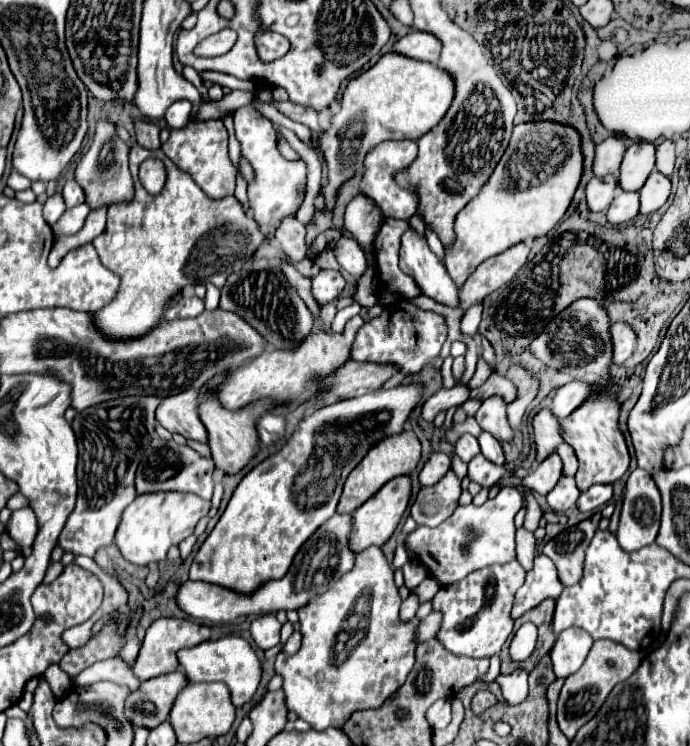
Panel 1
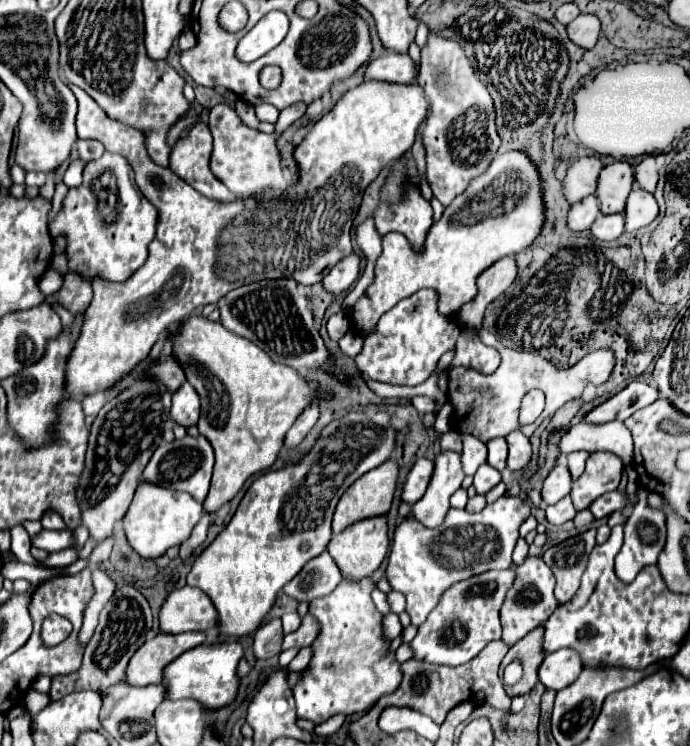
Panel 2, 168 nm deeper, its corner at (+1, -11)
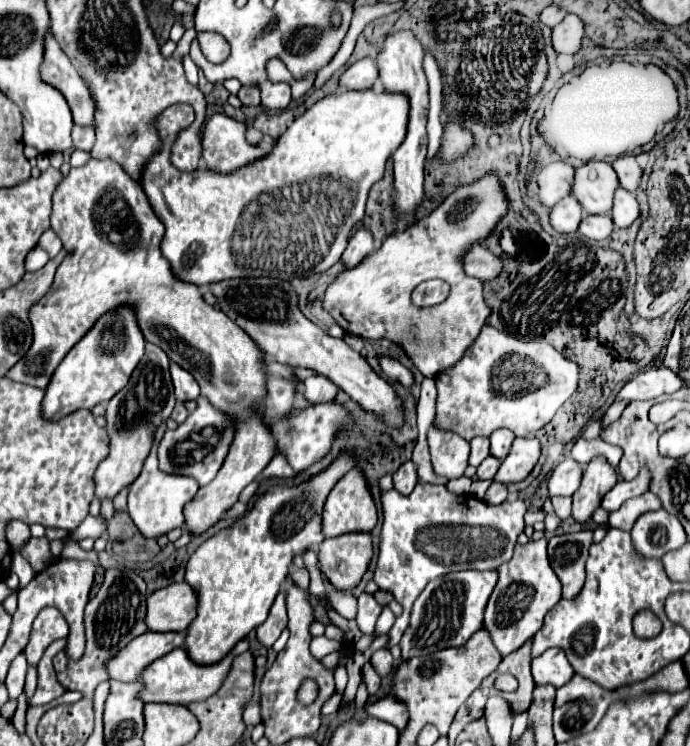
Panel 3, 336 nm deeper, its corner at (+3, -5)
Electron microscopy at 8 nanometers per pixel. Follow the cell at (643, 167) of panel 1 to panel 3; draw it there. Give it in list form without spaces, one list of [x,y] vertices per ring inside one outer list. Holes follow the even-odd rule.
[[[588,161],[576,169],[574,197],[580,201],[586,213],[610,213],[614,193],[618,189],[618,175],[606,161]]]

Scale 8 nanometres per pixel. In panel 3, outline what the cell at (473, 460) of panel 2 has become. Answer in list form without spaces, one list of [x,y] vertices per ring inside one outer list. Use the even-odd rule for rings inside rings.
[[[474,437],[474,439],[470,441],[470,457],[468,457],[468,465],[478,467],[488,455],[490,455],[488,437]]]

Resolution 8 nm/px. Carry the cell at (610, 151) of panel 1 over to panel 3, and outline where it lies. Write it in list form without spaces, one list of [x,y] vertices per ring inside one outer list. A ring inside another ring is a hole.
[[[554,161],[540,169],[538,175],[538,199],[546,207],[554,207],[562,197],[572,195],[572,183],[574,183],[574,165],[566,161]]]

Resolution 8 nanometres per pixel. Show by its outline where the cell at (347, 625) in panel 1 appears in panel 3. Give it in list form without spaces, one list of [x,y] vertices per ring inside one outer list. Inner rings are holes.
[[[314,679],[304,681],[298,689],[298,701],[300,703],[312,703],[316,697],[318,697],[318,685],[314,683]]]

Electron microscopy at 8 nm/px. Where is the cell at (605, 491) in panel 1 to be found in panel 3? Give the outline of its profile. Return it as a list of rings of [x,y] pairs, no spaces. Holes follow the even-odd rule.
[[[642,469],[642,475],[638,475],[632,481],[620,481],[616,483],[604,497],[602,497],[602,507],[606,511],[616,511],[626,499],[638,497],[644,491],[648,491],[648,481],[650,481],[650,473],[646,473],[646,469]]]

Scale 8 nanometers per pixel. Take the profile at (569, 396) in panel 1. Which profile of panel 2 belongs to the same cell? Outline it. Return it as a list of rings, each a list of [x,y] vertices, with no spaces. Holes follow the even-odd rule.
[[[632,381],[626,389],[622,389],[600,407],[590,411],[584,421],[588,423],[608,423],[608,421],[624,421],[638,409],[654,403],[660,397],[660,391],[644,381]]]

